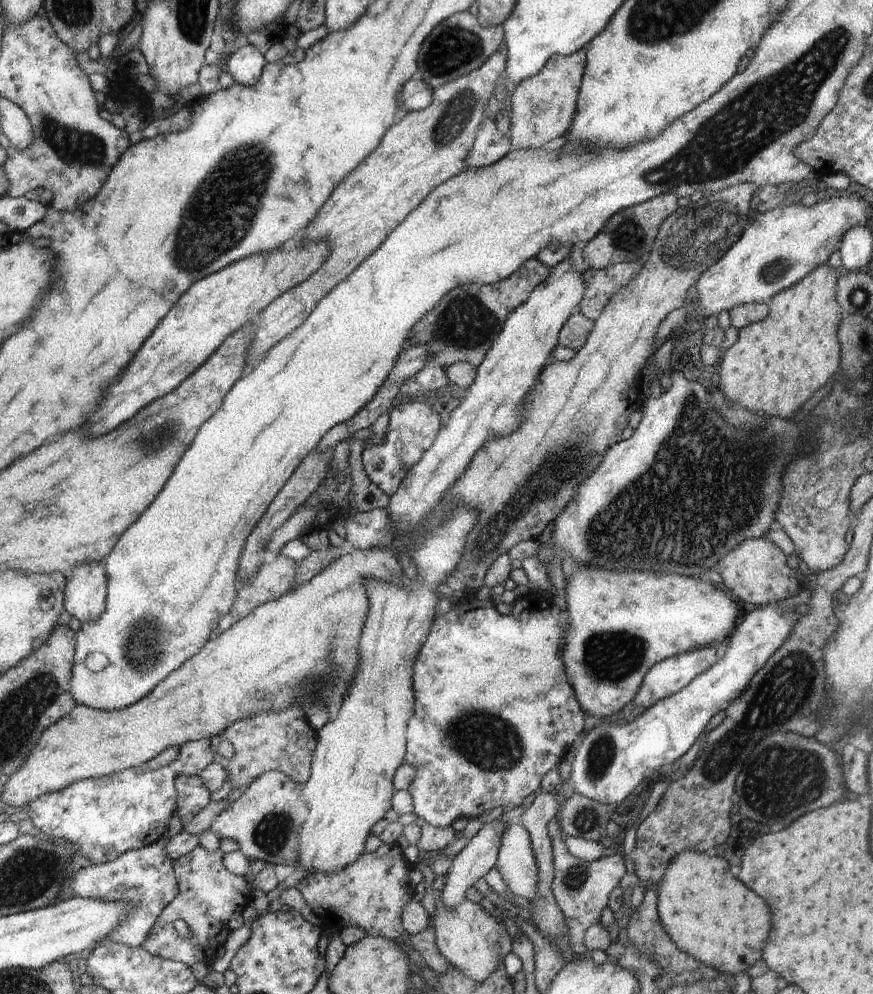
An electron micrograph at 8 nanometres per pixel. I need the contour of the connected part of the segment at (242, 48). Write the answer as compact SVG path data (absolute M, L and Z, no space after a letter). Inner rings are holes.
M242 42L227 58L224 70L229 72L235 82L253 86L262 77L267 61L258 48Z

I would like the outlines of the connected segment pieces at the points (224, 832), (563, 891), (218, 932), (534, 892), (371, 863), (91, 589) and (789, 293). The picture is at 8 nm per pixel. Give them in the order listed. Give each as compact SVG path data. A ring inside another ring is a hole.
M267 771L259 778L256 778L246 788L246 791L234 801L228 809L215 816L211 825L211 831L218 834L220 839L232 838L239 845L239 851L244 854L251 862L264 860L272 865L299 866L299 835L302 826L309 820L309 809L304 804L301 793L303 786L292 781L286 774L279 771Z
M557 817L548 824L551 848L553 849L554 875L551 890L555 902L561 909L567 929L567 942L574 956L582 957L587 954L584 945L585 933L588 928L601 920L602 909L609 903L610 893L619 886L620 880L627 872L624 858L618 854L606 856L595 862L585 862L572 856L563 840L563 831Z
M199 845L173 862L179 892L156 920L153 935L144 940L142 948L147 953L183 963L190 968L197 962L210 965L216 960L217 951L224 946L231 932L230 917L249 905L255 890L245 877L234 875L224 867L223 856L220 849L208 852ZM179 919L188 924L192 938L179 939L173 935L174 922Z
M515 820L506 826L496 869L514 895L532 901L538 897L538 866L529 833Z
M383 843L377 850L374 852L370 852L370 854L366 852L362 852L358 859L355 862L352 862L350 865L345 867L344 869L340 869L331 875L327 875L326 873L315 872L314 874L308 875L306 878L300 881L299 884L296 884L295 888L298 889L298 892L302 894L306 904L312 909L312 912L318 916L322 922L321 926L331 929L332 931L340 932L340 930L344 929L345 927L354 927L360 928L367 937L381 937L386 939L394 940L396 937L404 937L406 935L405 931L402 927L402 920L401 915L406 904L409 904L412 901L413 894L414 894L414 887L410 881L410 873L411 869L406 860L403 856L403 851L398 846L397 843L388 845Z
M104 560L79 563L71 575L64 575L63 608L81 623L105 612L108 580L104 564Z
M828 265L816 268L809 276L790 289L775 295L769 303L770 316L762 322L748 324L738 332L738 341L722 352L719 360L720 392L726 400L748 412L774 418L790 418L818 388L826 386L838 372L840 344L836 338L840 324L840 308L834 300L837 277Z

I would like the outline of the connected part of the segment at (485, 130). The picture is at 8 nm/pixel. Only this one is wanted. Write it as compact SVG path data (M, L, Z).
M485 117L475 135L470 153L463 159L463 168L468 171L491 166L503 160L510 153L510 149L508 135L501 134L496 128L496 122Z

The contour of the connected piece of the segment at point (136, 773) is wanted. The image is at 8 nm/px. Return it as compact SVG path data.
M191 741L180 747L178 759L170 765L155 770L137 767L77 781L61 792L36 798L26 811L38 832L56 840L68 841L77 852L88 856L92 865L105 864L163 837L169 820L176 812L176 778L183 774L199 776L213 761L214 752L208 744Z

